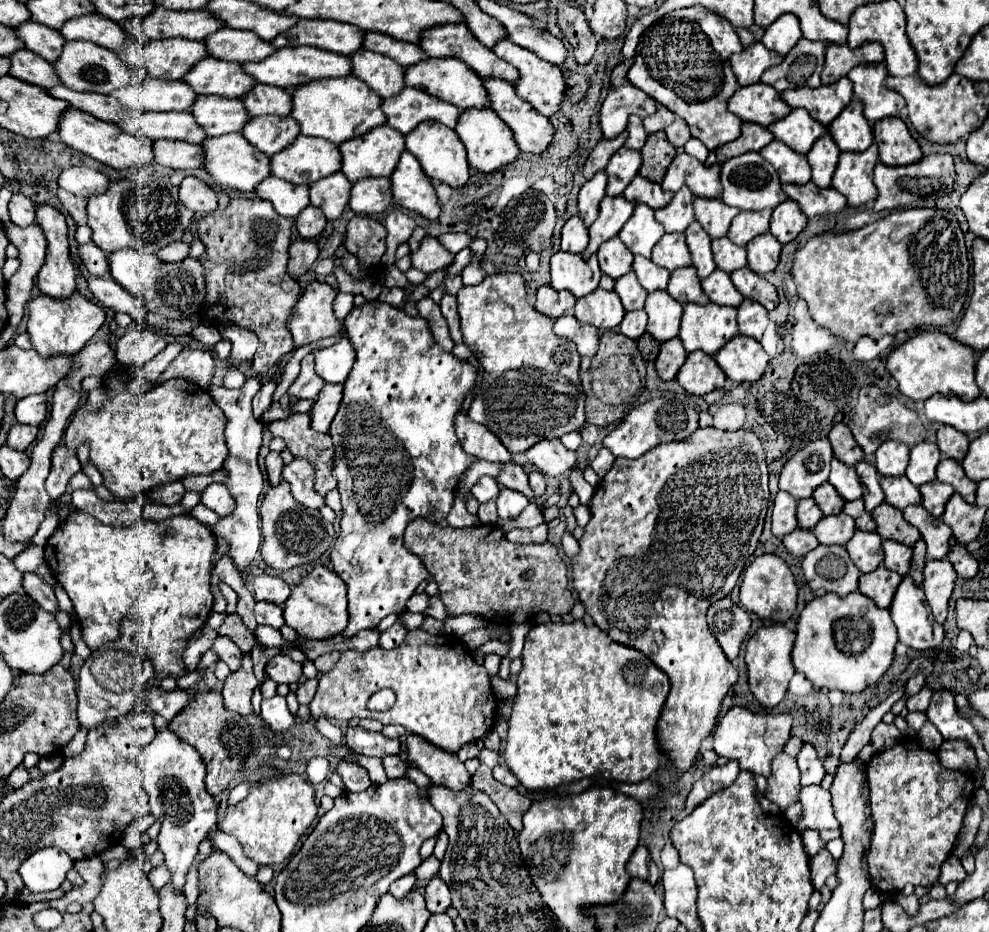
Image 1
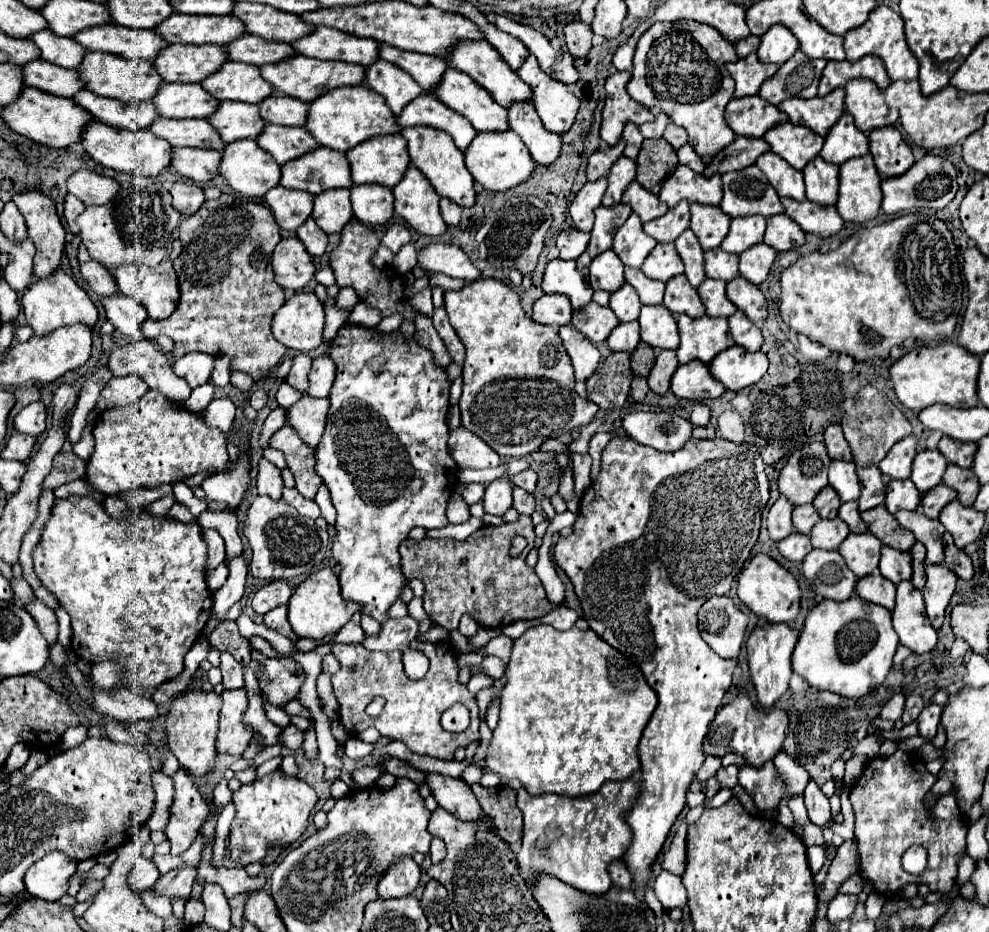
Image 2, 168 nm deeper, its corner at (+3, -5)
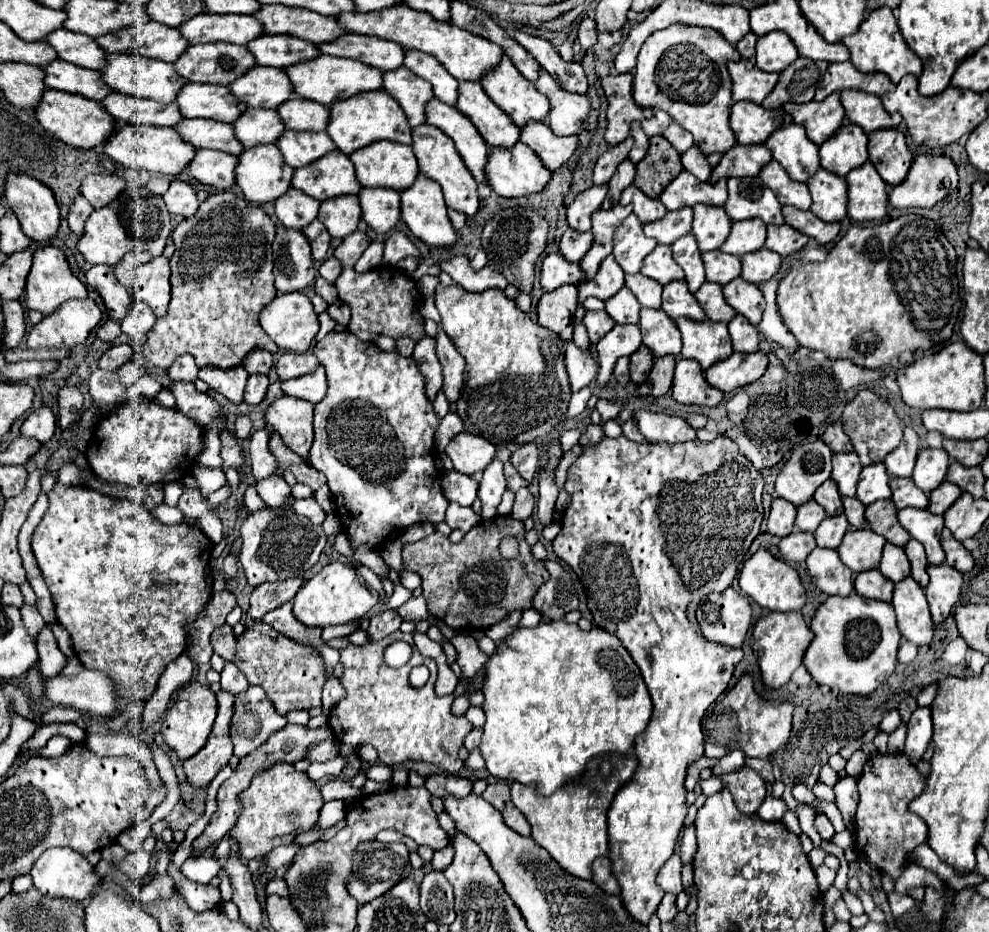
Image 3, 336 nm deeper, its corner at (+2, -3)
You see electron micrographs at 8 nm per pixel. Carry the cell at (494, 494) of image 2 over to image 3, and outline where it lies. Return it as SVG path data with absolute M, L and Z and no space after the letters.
M494 459L486 469L480 479L478 487L478 499L482 501L482 519L492 519L496 515L496 507L500 505L502 493L506 489L504 473L502 473L502 461Z

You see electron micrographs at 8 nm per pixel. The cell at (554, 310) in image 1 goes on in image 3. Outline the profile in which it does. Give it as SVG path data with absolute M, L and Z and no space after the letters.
M562 285L556 291L544 293L536 307L538 323L558 333L564 341L572 341L576 305L578 305L578 287Z

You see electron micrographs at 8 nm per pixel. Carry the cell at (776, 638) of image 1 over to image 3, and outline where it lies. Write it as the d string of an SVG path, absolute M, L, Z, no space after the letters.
M770 611L768 615L762 615L756 621L752 631L752 649L762 671L762 681L768 689L778 689L792 677L796 667L802 663L802 657L812 639L814 639L814 633L810 631L804 615L796 611L790 611L790 613Z

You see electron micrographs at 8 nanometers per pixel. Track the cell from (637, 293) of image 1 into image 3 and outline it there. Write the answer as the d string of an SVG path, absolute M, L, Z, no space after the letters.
M630 289L618 291L614 297L606 301L606 313L614 319L614 323L624 325L624 323L638 323L638 313L640 313L640 303L630 295Z

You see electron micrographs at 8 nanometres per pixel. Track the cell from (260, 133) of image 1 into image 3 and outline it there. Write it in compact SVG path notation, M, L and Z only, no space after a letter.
M284 131L284 135L278 139L278 149L284 155L284 161L298 169L308 165L310 161L316 161L330 151L334 151L334 141L326 133L298 133L298 131Z

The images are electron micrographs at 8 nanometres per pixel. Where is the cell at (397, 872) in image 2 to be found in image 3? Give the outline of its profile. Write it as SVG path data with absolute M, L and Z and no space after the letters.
M370 841L370 843L362 843L362 847L358 847L354 855L354 875L350 875L350 883L346 883L346 889L358 901L358 905L364 905L384 895L398 881L410 877L410 873L412 873L412 867L410 867L408 849L404 843Z

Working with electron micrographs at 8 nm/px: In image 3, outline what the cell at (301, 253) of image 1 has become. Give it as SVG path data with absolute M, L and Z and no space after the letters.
M278 229L272 243L274 277L280 293L302 291L316 279L314 261L310 257L310 245L302 231Z

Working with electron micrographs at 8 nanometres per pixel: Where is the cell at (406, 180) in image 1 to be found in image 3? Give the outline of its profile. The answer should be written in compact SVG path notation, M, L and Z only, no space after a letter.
M420 173L418 179L414 181L414 185L408 187L406 191L402 191L400 197L402 197L402 221L408 225L408 229L412 231L414 237L424 241L428 247L436 247L436 249L454 247L456 231L450 225L450 219L446 213L446 203L442 199L442 189L438 187L438 183L434 183L432 179L426 179L426 175Z

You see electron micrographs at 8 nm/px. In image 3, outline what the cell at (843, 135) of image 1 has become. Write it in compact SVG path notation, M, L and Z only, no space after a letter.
M852 123L842 125L840 131L820 147L820 167L840 177L846 177L854 167L860 167L866 161L868 137Z

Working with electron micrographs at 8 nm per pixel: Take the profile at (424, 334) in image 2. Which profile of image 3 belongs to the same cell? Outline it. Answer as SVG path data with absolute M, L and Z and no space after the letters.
M430 337L420 339L416 343L412 359L416 361L420 373L426 379L426 395L428 395L428 399L434 401L434 395L442 387L442 367L438 363L438 357L436 357L436 351L434 351L434 339L430 339Z

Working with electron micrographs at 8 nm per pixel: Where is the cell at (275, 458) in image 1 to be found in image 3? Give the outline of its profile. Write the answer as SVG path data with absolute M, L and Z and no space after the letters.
M270 475L262 481L256 483L258 495L274 509L274 507L282 507L282 503L286 501L286 497L290 495L290 487L288 483L280 477L280 475Z

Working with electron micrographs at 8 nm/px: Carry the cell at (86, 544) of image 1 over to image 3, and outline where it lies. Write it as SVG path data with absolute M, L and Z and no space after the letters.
M56 483L54 489L48 493L48 501L50 507L44 513L40 525L36 527L34 535L32 535L32 551L38 559L38 567L44 575L44 581L52 593L52 601L56 607L56 619L62 627L66 627L66 631L72 637L72 645L74 645L74 653L80 659L80 663L86 669L98 669L104 671L110 681L114 683L114 693L120 699L128 699L130 703L138 703L138 701L146 701L150 699L150 695L154 693L154 687L158 685L158 679L162 675L162 671L166 669L166 665L170 661L174 661L176 657L180 657L186 649L186 631L184 631L184 621L188 617L196 617L202 607L208 603L208 599L212 597L212 571L208 567L208 559L210 559L210 539L192 525L186 523L178 523L178 525L162 525L160 521L156 521L148 509L140 507L138 503L130 503L126 499L112 499L106 495L100 495L88 487L66 487L62 483Z

